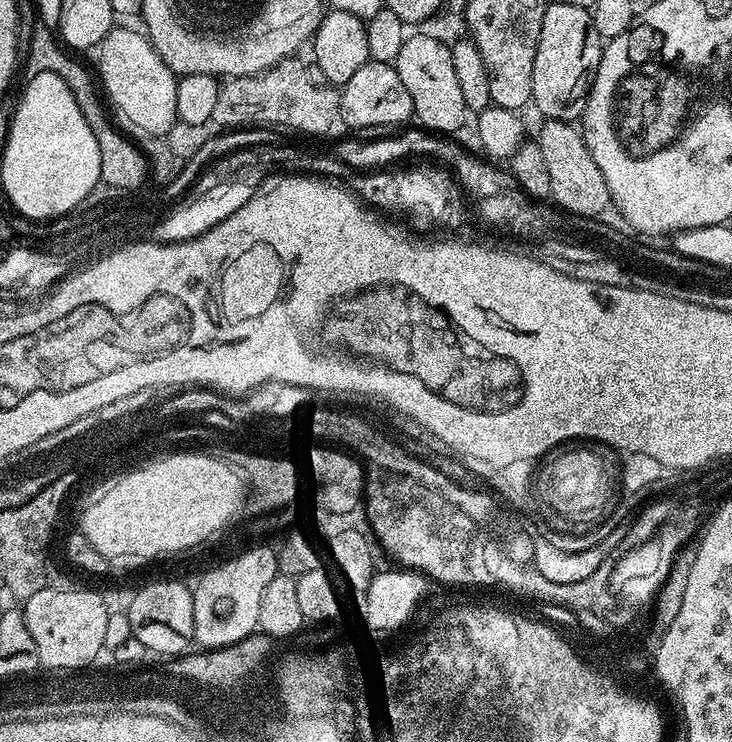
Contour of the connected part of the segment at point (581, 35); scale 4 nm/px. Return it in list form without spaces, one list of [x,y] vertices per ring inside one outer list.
[[[552,2],[545,7],[538,50],[534,54],[534,78],[531,103],[544,120],[576,122],[584,115],[584,102],[592,89],[592,79],[600,65],[604,49],[598,30],[594,30],[592,13],[578,6]]]

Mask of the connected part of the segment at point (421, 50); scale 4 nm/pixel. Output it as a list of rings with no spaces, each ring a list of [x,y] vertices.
[[[409,35],[398,52],[394,67],[398,78],[402,78],[402,86],[406,86],[406,94],[410,94],[415,119],[420,119],[425,129],[448,134],[444,132],[458,131],[464,119],[469,119],[462,86],[458,86],[458,77],[454,75],[452,49],[447,43],[444,45],[436,36]]]

